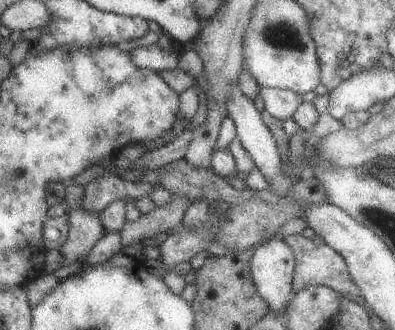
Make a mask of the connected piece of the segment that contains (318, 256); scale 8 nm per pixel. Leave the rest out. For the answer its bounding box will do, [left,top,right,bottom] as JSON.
[283,235,362,302]

